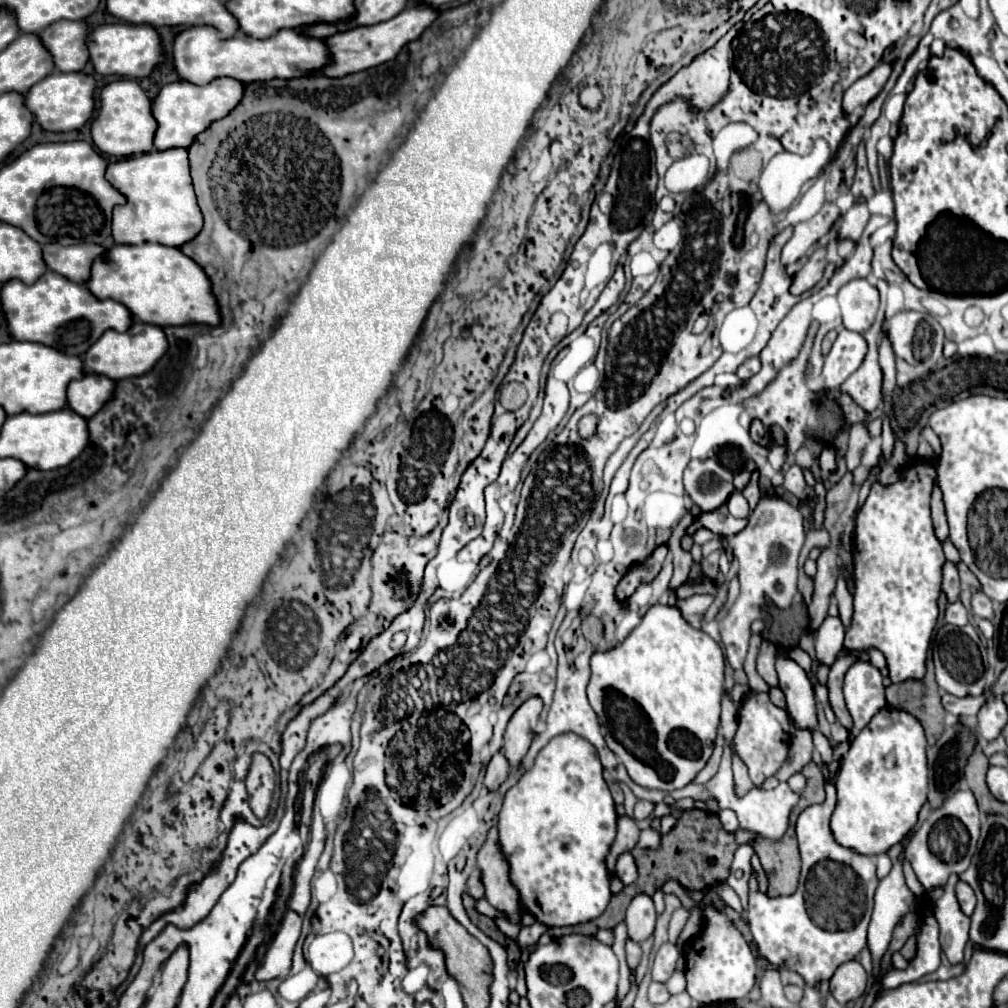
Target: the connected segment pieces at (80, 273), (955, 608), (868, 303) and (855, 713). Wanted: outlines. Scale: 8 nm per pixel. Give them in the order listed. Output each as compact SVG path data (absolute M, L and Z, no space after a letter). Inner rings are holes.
M44 244L42 252L50 270L66 276L68 280L84 284L90 278L94 258L104 256L106 248L100 244L74 244L74 246Z
M954 602L946 608L946 622L954 626L966 626L968 624L968 612L962 606L962 602Z
M852 280L840 288L838 304L844 328L864 334L874 324L878 312L878 290L866 280Z
M854 662L844 678L844 698L854 722L854 732L860 732L874 716L886 708L882 674L870 662Z

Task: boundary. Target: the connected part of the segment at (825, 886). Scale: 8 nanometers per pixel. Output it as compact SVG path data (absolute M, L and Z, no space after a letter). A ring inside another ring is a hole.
M826 784L826 800L806 808L798 816L796 834L801 856L800 886L790 896L768 898L758 892L756 878L750 878L750 932L760 954L786 970L798 972L808 986L834 974L848 960L854 960L866 948L866 928L874 906L874 890L878 886L876 862L872 856L858 854L840 846L830 830L830 816L836 804L836 788Z

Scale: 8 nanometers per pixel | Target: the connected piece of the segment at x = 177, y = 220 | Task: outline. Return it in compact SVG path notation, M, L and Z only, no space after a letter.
M154 148L152 152L118 160L108 166L106 178L128 198L124 206L114 210L112 236L116 244L158 242L180 248L194 240L202 230L202 212L196 204L186 148Z

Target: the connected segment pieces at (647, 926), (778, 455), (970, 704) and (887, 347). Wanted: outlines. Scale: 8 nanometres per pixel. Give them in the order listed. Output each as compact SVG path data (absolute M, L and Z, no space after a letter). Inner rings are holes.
M638 894L628 910L626 910L626 926L628 926L628 938L634 942L644 942L652 936L656 924L656 910L650 896Z
M772 446L769 449L767 460L772 467L779 471L781 470L787 457L787 450L785 446Z
M942 694L942 706L956 716L976 716L978 710L986 704L986 700L988 700L988 694L982 694L980 698L974 698L974 696L958 698L950 694Z
M888 334L882 336L880 340L880 366L884 370L884 400L890 400L890 394L894 390L894 352L892 352L892 344L888 340Z

